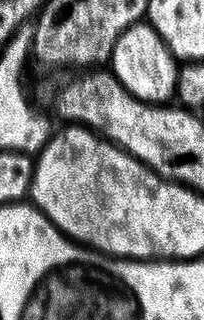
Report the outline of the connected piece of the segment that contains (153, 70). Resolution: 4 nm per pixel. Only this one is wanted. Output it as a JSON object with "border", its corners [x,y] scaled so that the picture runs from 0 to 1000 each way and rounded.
{"border":[[[662,75],[623,88],[569,125],[559,159],[539,169],[529,197],[534,216],[559,216],[559,231],[578,241],[574,266],[613,281],[642,309],[681,306],[672,316],[696,325],[814,325],[828,306],[858,303],[882,269],[882,206],[809,131],[770,106],[750,81],[730,75]]]}

